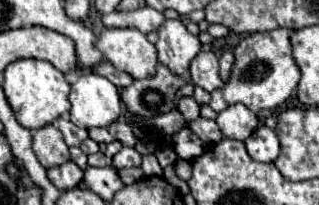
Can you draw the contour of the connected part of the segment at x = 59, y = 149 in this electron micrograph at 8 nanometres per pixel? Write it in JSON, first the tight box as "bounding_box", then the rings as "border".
{"bounding_box":[32,125,70,169],"border":[[[54,125],[36,129],[32,137],[32,147],[42,167],[48,167],[48,169],[62,165],[64,161],[70,159],[68,145],[64,145],[64,139],[60,137],[60,131]]]}

